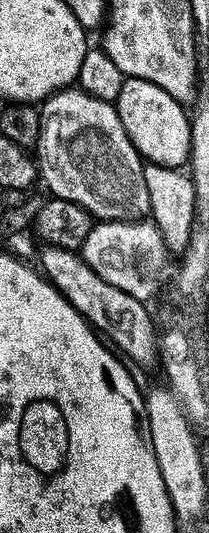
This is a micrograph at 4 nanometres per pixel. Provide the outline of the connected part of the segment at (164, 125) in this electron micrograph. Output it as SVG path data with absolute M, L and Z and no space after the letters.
M125 78L122 92L118 92L115 103L122 128L134 144L145 163L153 162L159 166L183 167L190 156L190 114L170 92L150 84L150 80Z

